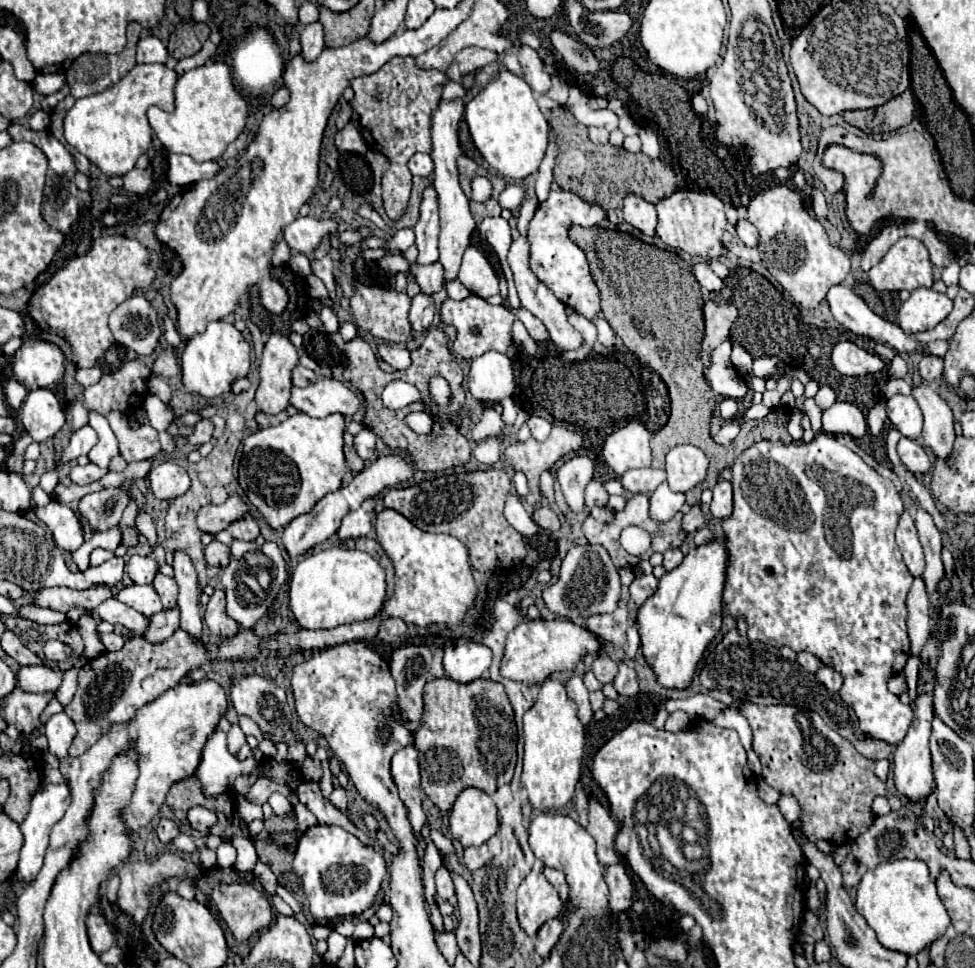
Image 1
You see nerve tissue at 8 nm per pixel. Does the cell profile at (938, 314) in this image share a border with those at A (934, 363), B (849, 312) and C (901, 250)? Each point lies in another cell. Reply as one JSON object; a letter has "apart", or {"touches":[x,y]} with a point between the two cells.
{"A":"apart","B":{"touches":[902,329]},"C":{"touches":[920,287]}}

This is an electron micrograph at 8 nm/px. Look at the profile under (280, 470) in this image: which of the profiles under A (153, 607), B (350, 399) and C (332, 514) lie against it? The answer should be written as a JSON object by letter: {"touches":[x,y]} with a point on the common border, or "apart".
{"A":"apart","B":{"touches":[321,418]},"C":{"touches":[312,507]}}

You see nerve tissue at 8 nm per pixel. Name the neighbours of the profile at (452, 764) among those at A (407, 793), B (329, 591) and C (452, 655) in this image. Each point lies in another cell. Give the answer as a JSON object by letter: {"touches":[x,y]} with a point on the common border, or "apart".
{"A":{"touches":[419,769]},"B":"apart","C":{"touches":[459,682]}}

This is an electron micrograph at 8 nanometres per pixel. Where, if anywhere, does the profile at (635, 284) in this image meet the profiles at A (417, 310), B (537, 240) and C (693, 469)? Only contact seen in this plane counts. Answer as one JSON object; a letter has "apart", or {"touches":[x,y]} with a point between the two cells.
{"A":"apart","B":{"touches":[586,259]},"C":{"touches":[693,445]}}

